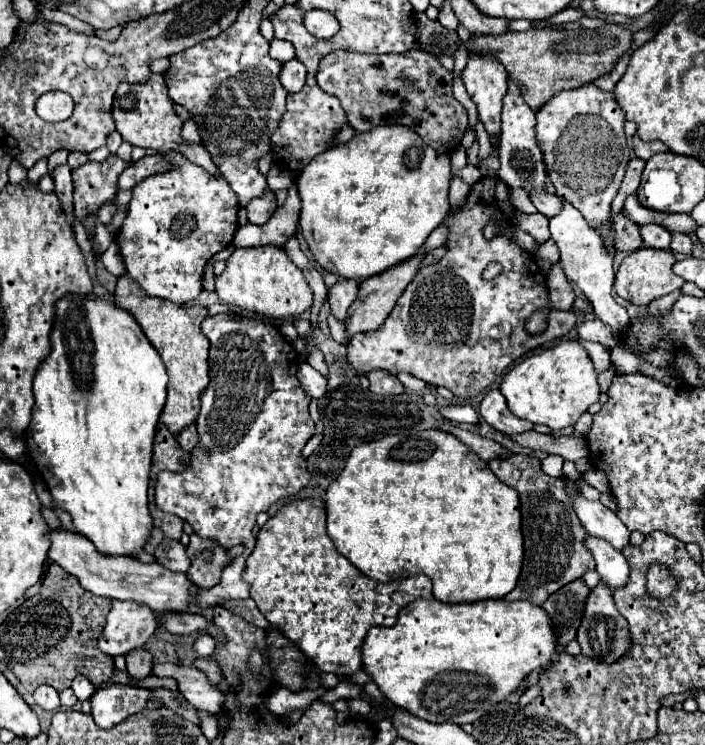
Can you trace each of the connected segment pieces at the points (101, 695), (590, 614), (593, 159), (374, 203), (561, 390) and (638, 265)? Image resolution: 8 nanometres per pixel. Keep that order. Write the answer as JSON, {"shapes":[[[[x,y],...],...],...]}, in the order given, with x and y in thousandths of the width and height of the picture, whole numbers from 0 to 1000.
{"shapes":[[[[157,918],[138,923],[129,934],[129,961],[140,977],[160,977],[186,958],[194,958],[206,950],[211,929],[203,923]]],[[[850,779],[850,784],[838,792],[835,797],[835,808],[830,813],[830,824],[827,824],[827,832],[824,832],[824,840],[818,846],[818,862],[824,864],[824,872],[827,872],[827,881],[835,881],[841,886],[850,886],[850,889],[872,889],[878,886],[889,870],[892,870],[892,843],[889,843],[889,835],[887,830],[878,824],[878,819],[872,816],[872,808],[870,808],[870,792],[864,792],[864,787],[858,787],[858,781]]],[[[827,113],[824,118],[813,118],[813,121],[804,121],[804,123],[793,123],[784,134],[779,134],[779,137],[762,150],[762,169],[759,169],[762,193],[765,193],[765,199],[767,199],[770,209],[773,209],[773,223],[776,223],[776,228],[779,228],[779,239],[782,239],[787,255],[790,255],[790,263],[796,263],[796,266],[813,271],[813,277],[827,287],[827,293],[835,298],[835,303],[838,303],[847,314],[852,314],[852,317],[858,319],[861,333],[867,333],[867,336],[872,336],[872,330],[870,330],[870,298],[864,295],[864,290],[867,290],[867,271],[870,271],[870,266],[872,266],[872,260],[875,260],[875,255],[878,255],[878,250],[881,250],[887,226],[889,226],[889,220],[892,220],[892,196],[889,196],[889,185],[887,185],[887,180],[884,180],[884,166],[887,166],[887,153],[884,153],[884,148],[881,148],[881,142],[875,140],[870,123],[858,123],[858,121],[847,118],[844,113]]],[[[535,169],[526,172],[523,177],[512,177],[504,180],[495,191],[472,196],[455,207],[450,207],[430,228],[430,234],[421,242],[421,252],[424,252],[424,263],[427,263],[427,290],[424,290],[424,306],[427,314],[438,330],[438,336],[444,338],[447,349],[470,368],[492,373],[492,376],[518,376],[523,370],[540,368],[555,357],[563,357],[566,352],[583,346],[606,322],[606,317],[631,295],[631,290],[637,287],[640,277],[637,277],[637,244],[643,239],[640,231],[640,212],[637,207],[623,207],[620,201],[614,201],[611,196],[606,196],[586,174],[580,174],[577,169]]],[[[796,456],[767,475],[745,481],[716,502],[708,523],[730,558],[756,569],[773,569],[782,577],[813,572],[821,558],[850,537],[852,529],[841,486],[833,470],[816,456]]],[[[906,333],[895,341],[889,341],[872,368],[872,392],[895,405],[895,408],[906,408],[906,411],[918,411],[921,405],[926,405],[935,397],[952,395],[957,389],[963,389],[969,384],[969,373],[963,373],[960,368],[955,368],[955,354],[957,354],[957,344],[952,341],[952,336],[926,336],[926,333]]]]}

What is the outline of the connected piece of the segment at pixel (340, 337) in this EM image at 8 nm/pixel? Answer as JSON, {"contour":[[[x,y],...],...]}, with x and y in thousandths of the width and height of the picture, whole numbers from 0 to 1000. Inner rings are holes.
{"contour":[[[472,421],[464,424],[464,435],[467,435],[467,443],[470,443],[470,451],[481,459],[481,462],[489,462],[492,464],[492,451],[489,451],[489,438],[487,432],[478,432],[478,427],[472,427]]]}

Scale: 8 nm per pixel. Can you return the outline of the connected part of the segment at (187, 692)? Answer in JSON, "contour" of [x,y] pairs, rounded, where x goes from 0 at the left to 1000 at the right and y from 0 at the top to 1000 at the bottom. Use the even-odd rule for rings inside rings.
{"contour":[[[245,890],[220,891],[216,906],[247,910],[255,919],[254,929],[279,953],[291,953],[299,958],[311,958],[316,953],[316,942],[319,942],[316,929],[308,921],[302,921],[296,910],[277,894]]]}

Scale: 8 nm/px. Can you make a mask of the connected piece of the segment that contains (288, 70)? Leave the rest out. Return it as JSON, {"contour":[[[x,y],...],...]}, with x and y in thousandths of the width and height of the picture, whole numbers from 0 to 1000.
{"contour":[[[421,78],[404,83],[396,107],[407,123],[424,123],[433,115],[433,89]]]}

